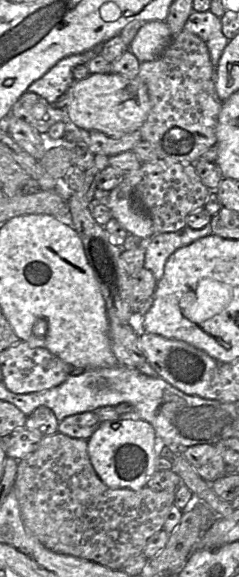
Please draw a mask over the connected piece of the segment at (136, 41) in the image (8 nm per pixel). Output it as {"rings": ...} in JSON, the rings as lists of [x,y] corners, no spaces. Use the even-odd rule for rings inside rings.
{"rings":[[[165,21],[145,22],[128,46],[139,62],[155,60],[169,45],[173,34]]]}

